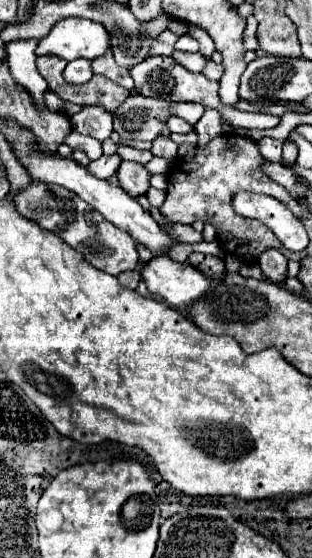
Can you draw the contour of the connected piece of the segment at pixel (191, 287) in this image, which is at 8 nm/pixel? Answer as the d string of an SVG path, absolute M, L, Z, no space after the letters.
M152 257L140 271L150 293L158 293L170 307L182 309L202 299L210 281L202 271L188 263L172 261L170 257Z

